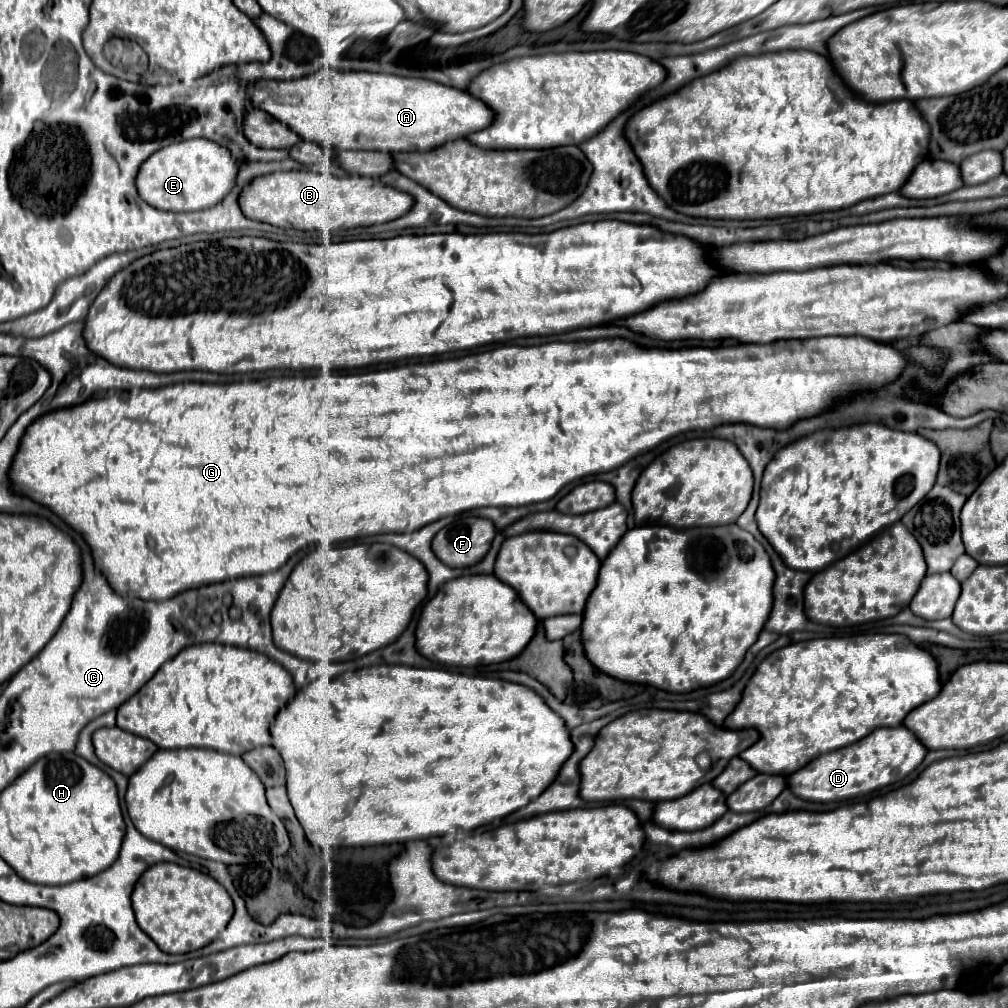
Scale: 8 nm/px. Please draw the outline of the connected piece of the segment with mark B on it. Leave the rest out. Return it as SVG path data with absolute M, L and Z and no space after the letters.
M292 170L292 172L274 172L268 176L256 178L250 186L244 188L240 194L240 208L248 218L268 222L278 228L298 228L298 230L318 230L318 232L334 232L340 228L358 228L358 226L372 226L372 224L384 224L392 222L408 210L412 210L412 196L382 184L380 180L364 178L364 176L332 176L332 174L320 174L320 172L304 172L304 170Z

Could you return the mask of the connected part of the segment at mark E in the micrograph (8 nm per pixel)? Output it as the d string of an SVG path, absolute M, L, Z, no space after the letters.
M192 138L154 152L140 166L136 186L140 198L158 210L199 211L220 204L220 200L230 194L230 190L236 186L238 170L240 164L226 146L206 138Z

